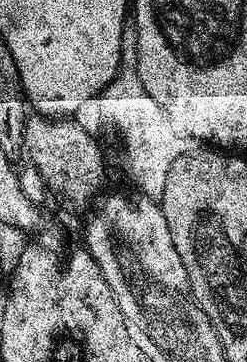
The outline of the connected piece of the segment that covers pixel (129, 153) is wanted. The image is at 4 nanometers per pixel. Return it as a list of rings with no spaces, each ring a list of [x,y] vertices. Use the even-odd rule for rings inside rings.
[[[128,19],[123,24],[123,63],[118,75],[99,94],[98,105],[100,111],[103,112],[104,119],[109,124],[115,125],[116,131],[123,136],[123,153],[127,156],[127,165],[131,168],[136,183],[139,184],[138,192],[142,196],[152,199],[162,198],[165,191],[165,179],[169,179],[169,167],[174,161],[181,159],[181,155],[196,152],[197,143],[184,133],[179,133],[177,127],[173,127],[173,123],[169,123],[169,115],[165,115],[165,111],[161,111],[161,107],[157,107],[153,95],[149,95],[145,91],[137,71],[137,31],[135,30],[134,20]]]

